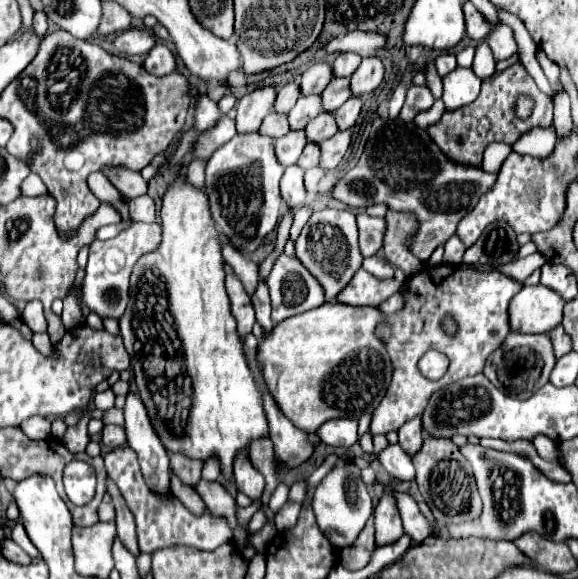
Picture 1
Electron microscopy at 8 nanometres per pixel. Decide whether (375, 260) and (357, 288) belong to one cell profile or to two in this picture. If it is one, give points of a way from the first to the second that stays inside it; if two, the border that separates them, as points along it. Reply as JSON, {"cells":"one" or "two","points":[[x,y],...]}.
{"cells":"two","points":[[361,268],[364,268],[366,271],[368,271],[368,273],[374,275],[376,279],[381,280],[393,279],[395,276],[395,268]]}

